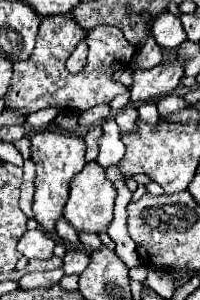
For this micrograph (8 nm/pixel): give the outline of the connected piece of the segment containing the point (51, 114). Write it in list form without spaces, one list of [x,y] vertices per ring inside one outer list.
[[[47,108],[45,110],[39,110],[27,116],[26,123],[32,127],[41,128],[50,124],[55,116],[59,113],[57,108]]]

